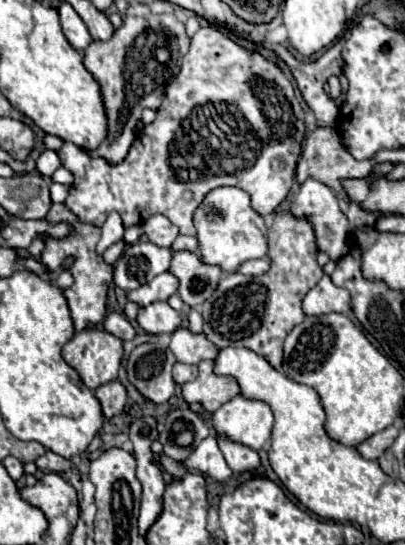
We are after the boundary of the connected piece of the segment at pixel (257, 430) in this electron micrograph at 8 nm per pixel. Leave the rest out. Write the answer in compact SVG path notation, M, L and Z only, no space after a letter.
M239 394L213 414L211 424L215 436L261 450L271 436L273 414L265 402L247 400Z

